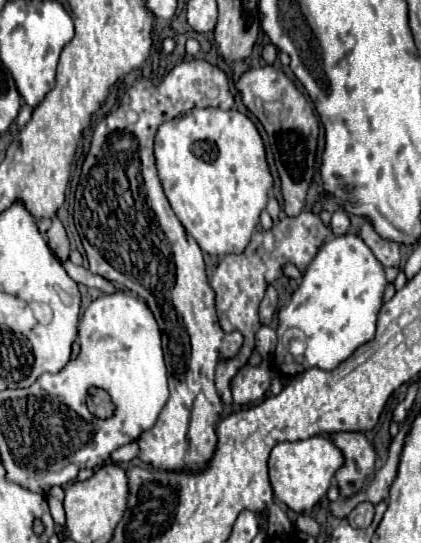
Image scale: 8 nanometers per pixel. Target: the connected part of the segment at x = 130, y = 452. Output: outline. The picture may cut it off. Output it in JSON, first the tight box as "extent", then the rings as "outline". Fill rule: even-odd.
{"extent":[111,442,139,464],"outline":[[[131,442],[131,444],[123,446],[123,448],[117,448],[117,450],[111,454],[111,460],[117,462],[117,464],[121,464],[121,462],[133,460],[137,454],[139,454],[139,446],[137,446],[135,442]]]}

